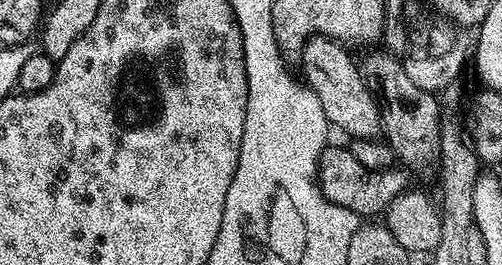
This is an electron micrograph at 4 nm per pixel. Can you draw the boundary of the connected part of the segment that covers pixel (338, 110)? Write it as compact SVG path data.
M328 36L312 37L302 49L305 76L303 79L318 98L318 102L322 102L322 110L333 129L341 128L348 138L375 140L382 132L381 105L373 89L372 92L368 89L369 81L361 65L357 61L355 64L348 52L351 51L338 40L331 40Z

